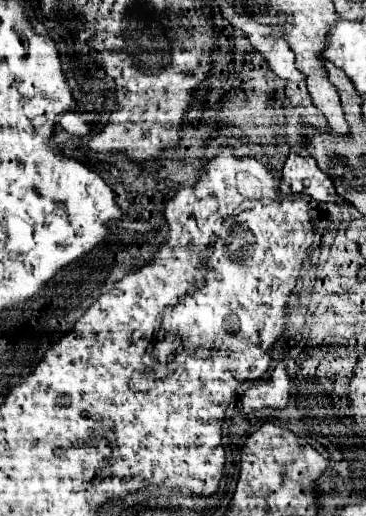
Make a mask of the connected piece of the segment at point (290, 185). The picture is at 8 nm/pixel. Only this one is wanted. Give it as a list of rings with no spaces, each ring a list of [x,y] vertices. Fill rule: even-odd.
[[[291,153],[283,167],[281,193],[295,195],[303,193],[323,203],[343,203],[337,195],[333,181],[317,167],[313,157],[305,157],[299,153]]]

